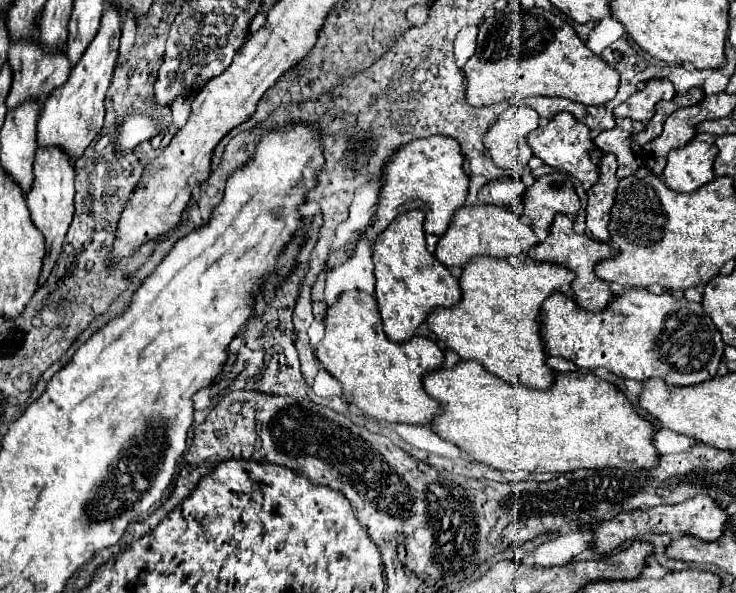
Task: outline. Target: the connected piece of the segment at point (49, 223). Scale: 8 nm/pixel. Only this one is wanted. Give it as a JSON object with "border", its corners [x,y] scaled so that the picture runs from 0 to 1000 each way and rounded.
{"border":[[[53,251],[53,258],[48,261],[45,292],[48,292],[48,305],[45,305],[42,325],[37,329],[37,349],[42,359],[42,373],[58,393],[61,417],[64,417],[61,437],[58,437],[58,454],[56,454],[53,477],[50,477],[56,484],[64,474],[72,447],[77,444],[77,433],[83,427],[83,413],[86,413],[88,396],[91,396],[91,383],[96,379],[96,369],[99,369],[99,356],[102,356],[102,346],[99,346],[102,285],[99,285],[96,268],[83,251]]]}

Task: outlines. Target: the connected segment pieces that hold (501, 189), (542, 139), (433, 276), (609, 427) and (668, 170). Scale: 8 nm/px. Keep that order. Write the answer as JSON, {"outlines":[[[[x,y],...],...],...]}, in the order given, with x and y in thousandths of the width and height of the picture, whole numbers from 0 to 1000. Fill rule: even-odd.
{"outlines":[[[[678,298],[673,305],[664,305],[651,322],[651,342],[670,342],[683,349],[697,349],[711,342],[713,312],[708,302],[700,298]]],[[[762,187],[740,214],[730,214],[727,221],[721,221],[716,228],[716,238],[719,238],[721,251],[724,251],[724,261],[732,265],[740,278],[770,288],[781,302],[787,302],[789,309],[806,312],[814,302],[811,278],[800,265],[800,255],[808,248],[803,228],[800,228],[800,214],[792,214],[792,207],[787,207],[776,191]]],[[[572,352],[537,366],[537,373],[510,403],[507,413],[510,504],[523,562],[537,578],[558,572],[588,518],[615,518],[626,504],[624,470],[580,423],[575,369],[577,359]]],[[[624,609],[615,622],[607,622],[607,619],[596,619],[586,629],[580,629],[575,636],[575,649],[577,649],[577,659],[580,666],[586,666],[596,686],[599,686],[599,696],[583,713],[586,727],[594,730],[599,740],[607,740],[610,747],[621,750],[629,764],[635,764],[643,777],[648,781],[656,781],[656,784],[664,784],[670,791],[678,791],[678,794],[702,794],[702,791],[711,791],[711,794],[719,794],[719,798],[762,798],[762,794],[781,794],[781,791],[822,791],[822,788],[844,788],[844,791],[885,791],[890,788],[893,781],[893,761],[887,754],[887,744],[885,744],[885,734],[890,727],[887,713],[882,713],[879,707],[874,707],[868,696],[860,693],[855,673],[849,669],[846,659],[841,659],[833,646],[806,632],[803,626],[792,626],[792,622],[784,622],[784,626],[773,626],[773,629],[765,629],[765,626],[754,626],[754,639],[751,639],[751,649],[740,659],[732,659],[732,656],[719,656],[713,649],[702,649],[702,646],[689,646],[683,639],[675,639],[670,629],[664,629],[654,612],[648,609]]],[[[936,238],[933,245],[914,251],[901,288],[904,312],[923,325],[947,322],[971,298],[969,272],[974,258],[974,248],[958,238]]]]}

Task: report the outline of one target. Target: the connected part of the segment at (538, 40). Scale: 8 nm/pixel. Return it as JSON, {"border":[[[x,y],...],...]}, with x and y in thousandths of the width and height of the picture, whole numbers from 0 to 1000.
{"border":[[[724,12],[724,15],[686,15],[675,19],[670,29],[662,29],[651,42],[648,83],[645,93],[629,113],[635,130],[635,174],[645,180],[670,177],[678,170],[694,170],[694,177],[705,174],[713,164],[770,164],[795,177],[817,177],[838,160],[841,123],[827,113],[814,93],[808,93],[781,56],[781,49],[762,29],[749,19]]]}

